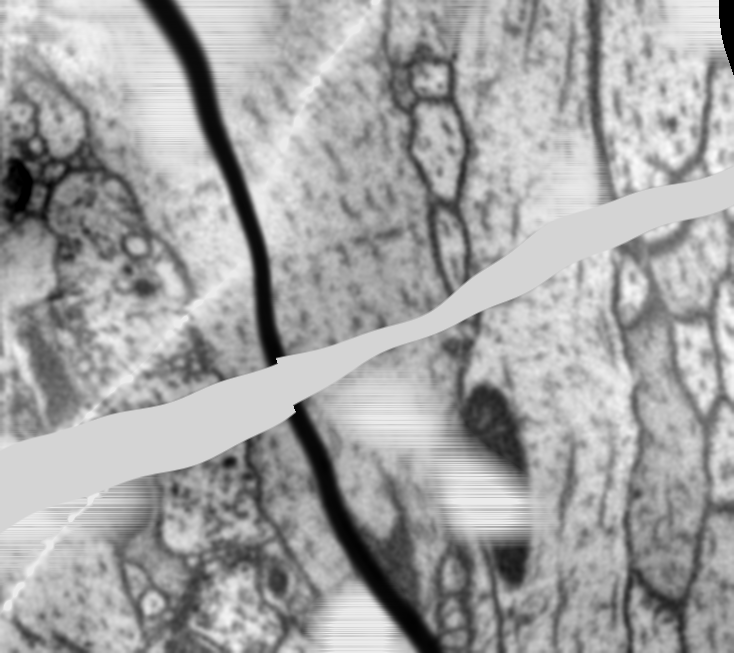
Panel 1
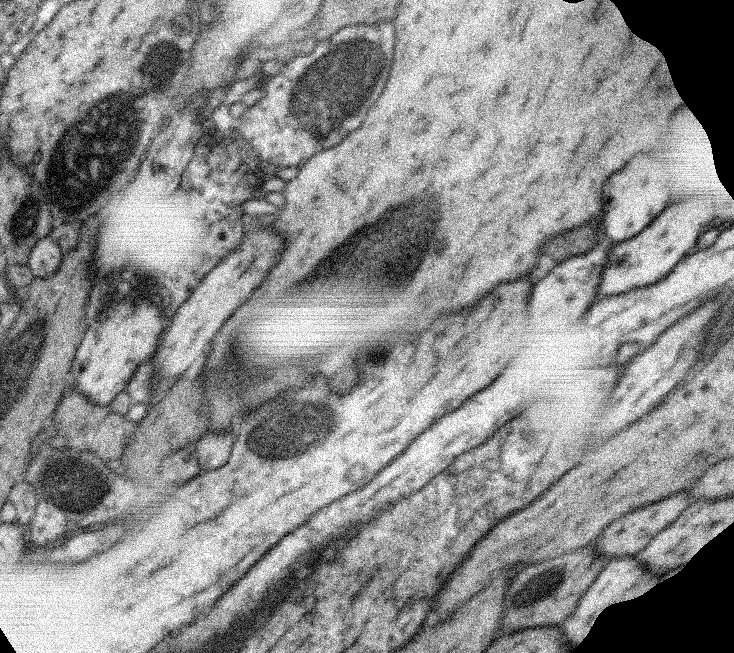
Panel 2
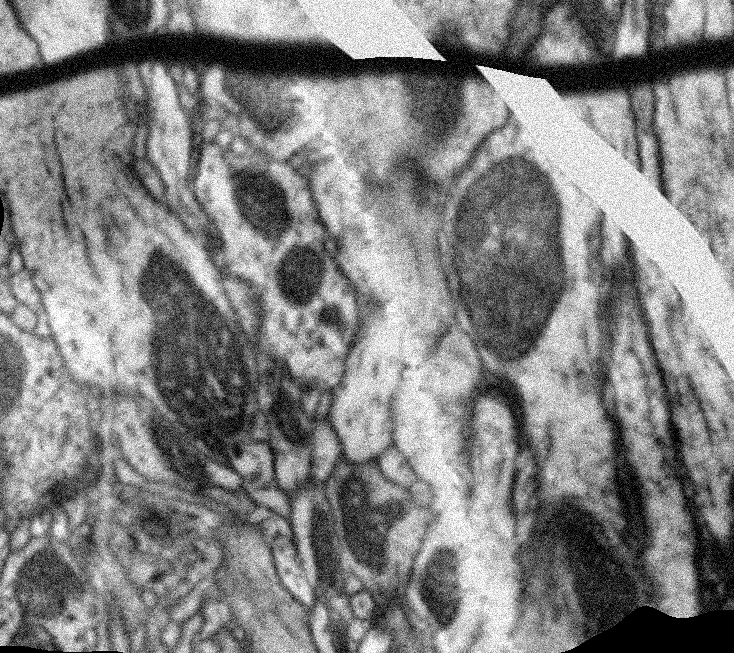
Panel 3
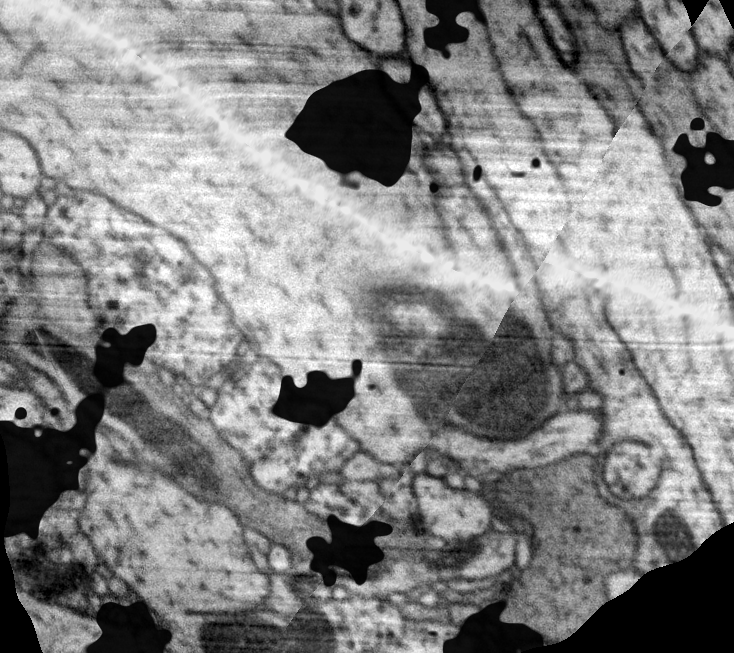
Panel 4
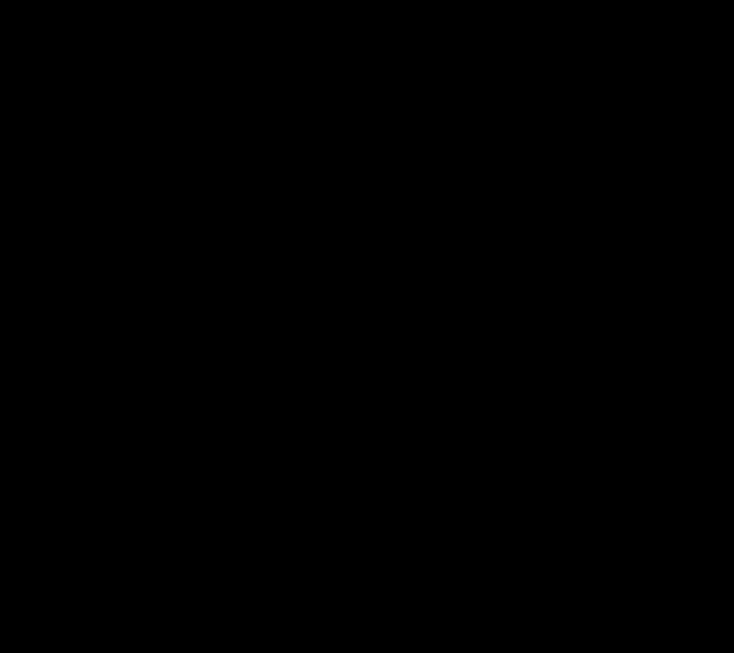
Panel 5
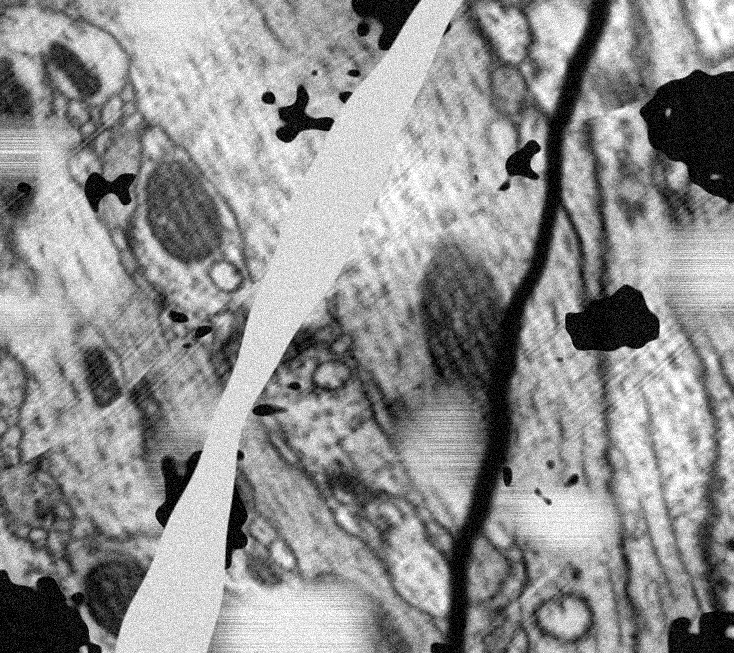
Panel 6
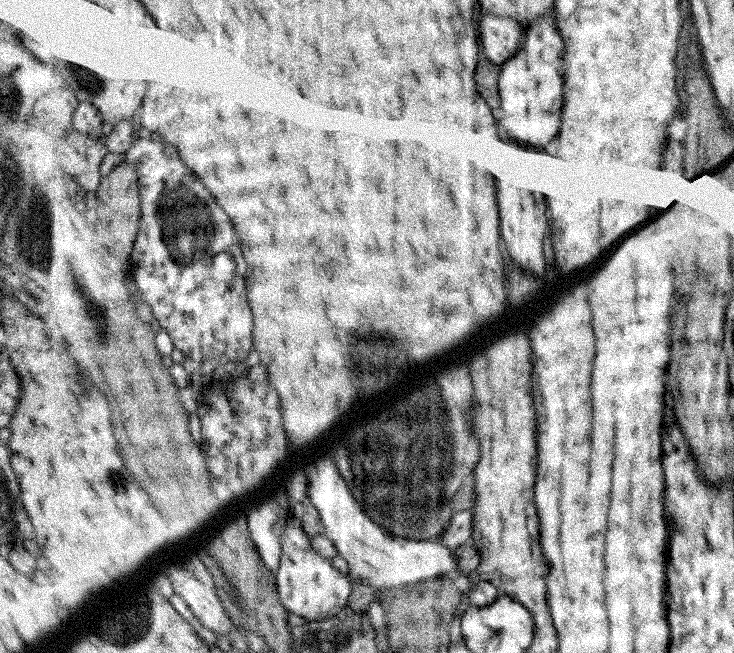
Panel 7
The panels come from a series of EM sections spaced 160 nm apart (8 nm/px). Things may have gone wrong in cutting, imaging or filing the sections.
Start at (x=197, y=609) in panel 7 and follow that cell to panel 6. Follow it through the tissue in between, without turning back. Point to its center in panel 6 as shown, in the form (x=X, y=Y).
(x=250, y=569)

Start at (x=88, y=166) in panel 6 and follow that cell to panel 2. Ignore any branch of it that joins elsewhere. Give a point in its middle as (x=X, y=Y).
(x=297, y=18)

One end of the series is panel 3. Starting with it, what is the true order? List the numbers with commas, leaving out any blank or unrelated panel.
3, 2, 6, 7, 4, 1

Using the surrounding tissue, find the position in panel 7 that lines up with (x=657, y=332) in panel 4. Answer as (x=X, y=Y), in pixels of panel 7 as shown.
(x=568, y=514)

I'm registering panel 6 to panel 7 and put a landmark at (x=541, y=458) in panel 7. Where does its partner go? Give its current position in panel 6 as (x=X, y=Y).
(x=593, y=456)

